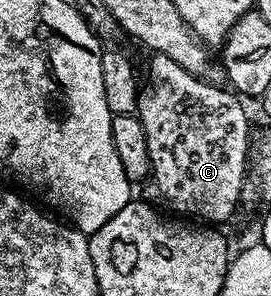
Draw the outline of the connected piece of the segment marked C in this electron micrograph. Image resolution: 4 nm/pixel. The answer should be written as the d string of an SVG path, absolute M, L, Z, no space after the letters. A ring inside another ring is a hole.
M153 54L148 58L149 73L146 74L145 80L143 76L135 115L143 126L143 132L147 134L147 185L149 184L150 194L154 196L152 199L162 200L170 208L168 211L178 217L221 226L217 224L232 218L233 211L241 200L241 183L244 182L245 176L247 180L251 135L249 116L240 104L242 101L232 91L224 87L216 88L213 84L204 84L206 81L202 77L192 76L187 70L183 70L183 66L179 66L179 62L171 62L167 54Z

